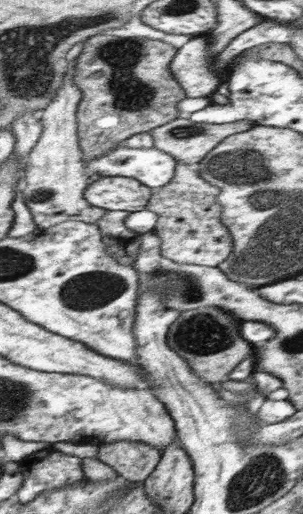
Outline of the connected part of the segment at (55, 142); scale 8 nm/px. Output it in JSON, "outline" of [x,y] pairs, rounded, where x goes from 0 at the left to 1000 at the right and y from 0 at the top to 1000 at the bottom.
{"outline":[[[257,82],[228,103],[231,136],[218,140],[211,171],[198,173],[175,202],[145,216],[142,268],[99,298],[92,311],[86,346],[92,362],[79,375],[129,444],[145,447],[178,444],[231,424],[290,436],[320,436],[327,424],[337,424],[353,411],[304,401],[277,385],[277,370],[304,354],[307,342],[281,327],[274,300],[257,280],[254,212],[271,191],[271,177],[244,163],[244,130],[251,130],[251,111],[271,103],[271,91],[277,82]]]}

